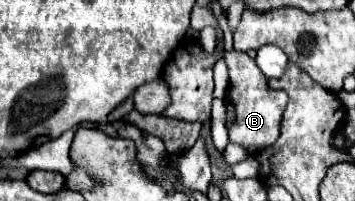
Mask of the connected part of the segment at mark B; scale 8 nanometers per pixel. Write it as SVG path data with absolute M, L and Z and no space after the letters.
M229 51L225 53L225 61L231 81L229 93L225 97L229 139L243 145L251 153L257 153L259 149L273 145L273 141L279 137L279 121L287 105L287 93L269 89L267 77L261 73L261 69L257 69L257 63L247 53Z

